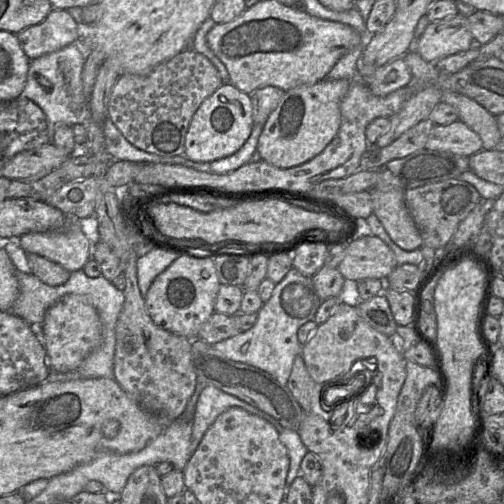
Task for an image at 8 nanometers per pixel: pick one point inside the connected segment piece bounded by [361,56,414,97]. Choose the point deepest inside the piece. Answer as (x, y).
(396, 74)

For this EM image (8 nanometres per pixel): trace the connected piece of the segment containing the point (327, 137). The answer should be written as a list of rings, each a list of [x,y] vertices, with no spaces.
[[[323,79],[314,85],[301,85],[286,91],[269,115],[257,144],[257,154],[266,163],[288,169],[319,155],[337,135],[341,125],[340,104],[350,80]]]

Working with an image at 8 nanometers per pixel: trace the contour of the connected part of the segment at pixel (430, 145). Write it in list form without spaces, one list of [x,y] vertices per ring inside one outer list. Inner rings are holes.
[[[457,120],[449,125],[435,125],[429,134],[425,149],[470,157],[483,150],[483,142],[476,132]]]

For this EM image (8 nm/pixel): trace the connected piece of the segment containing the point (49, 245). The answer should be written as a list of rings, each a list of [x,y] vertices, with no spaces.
[[[67,217],[64,229],[31,232],[19,237],[27,253],[34,253],[58,263],[69,272],[83,269],[92,258],[94,244],[85,236],[80,219]]]

